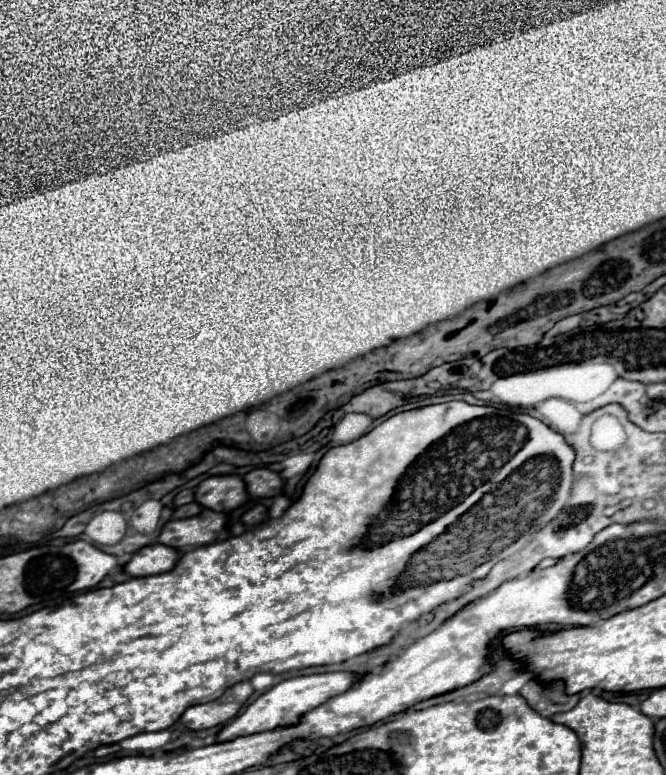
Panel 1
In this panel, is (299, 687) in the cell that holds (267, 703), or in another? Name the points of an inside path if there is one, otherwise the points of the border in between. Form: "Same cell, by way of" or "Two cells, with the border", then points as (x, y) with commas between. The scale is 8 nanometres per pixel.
Same cell, by way of (288, 689)

